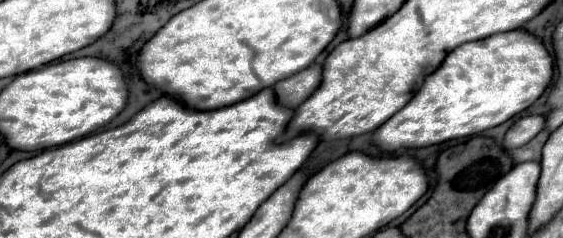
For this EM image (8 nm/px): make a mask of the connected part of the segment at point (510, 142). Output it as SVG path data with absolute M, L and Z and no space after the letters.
M531 115L531 117L523 117L523 119L515 121L513 127L503 137L503 149L505 151L513 151L517 147L523 147L539 131L543 131L543 123L545 123L543 115Z

